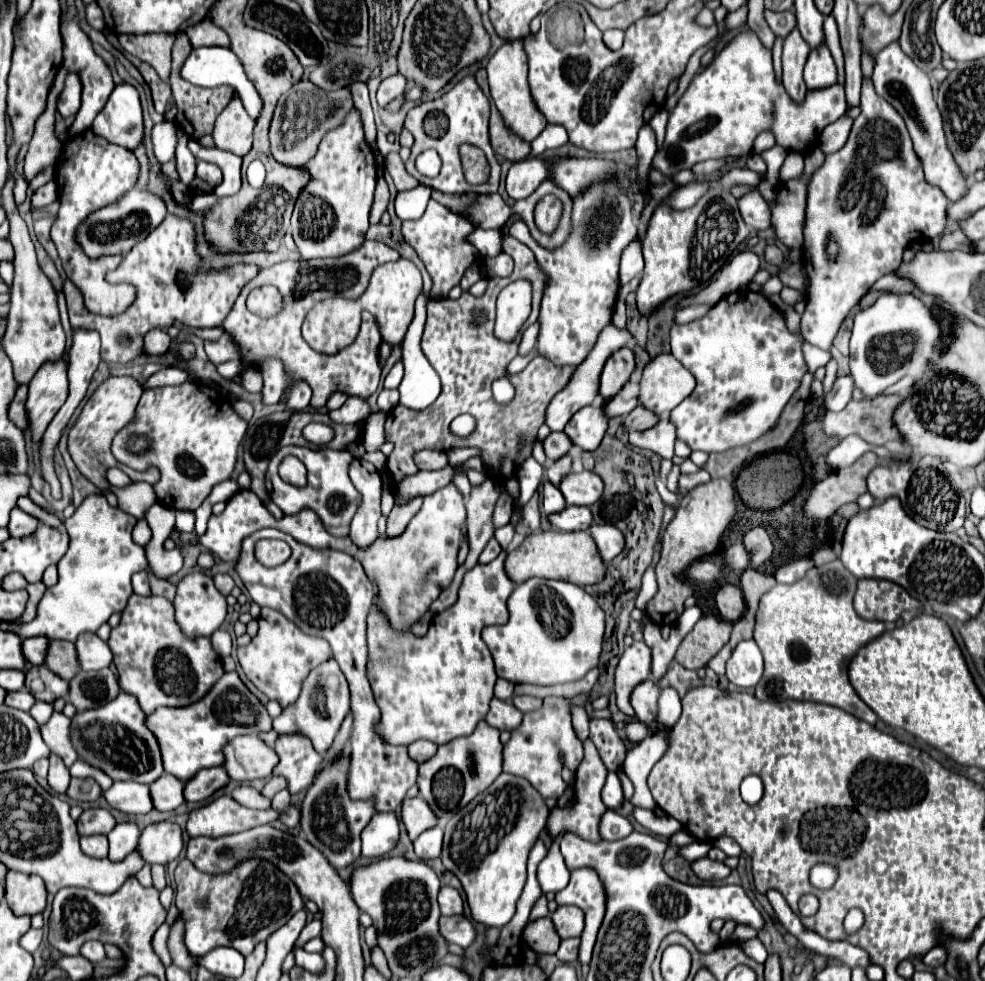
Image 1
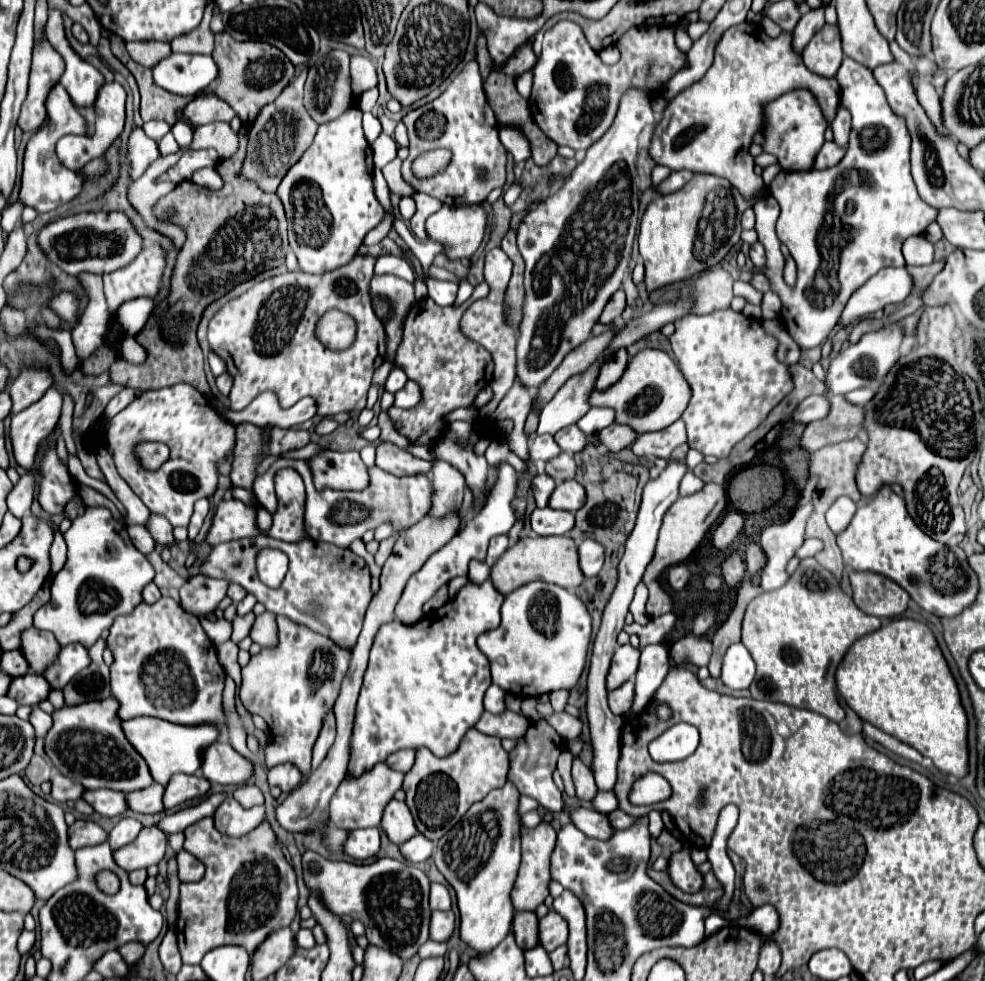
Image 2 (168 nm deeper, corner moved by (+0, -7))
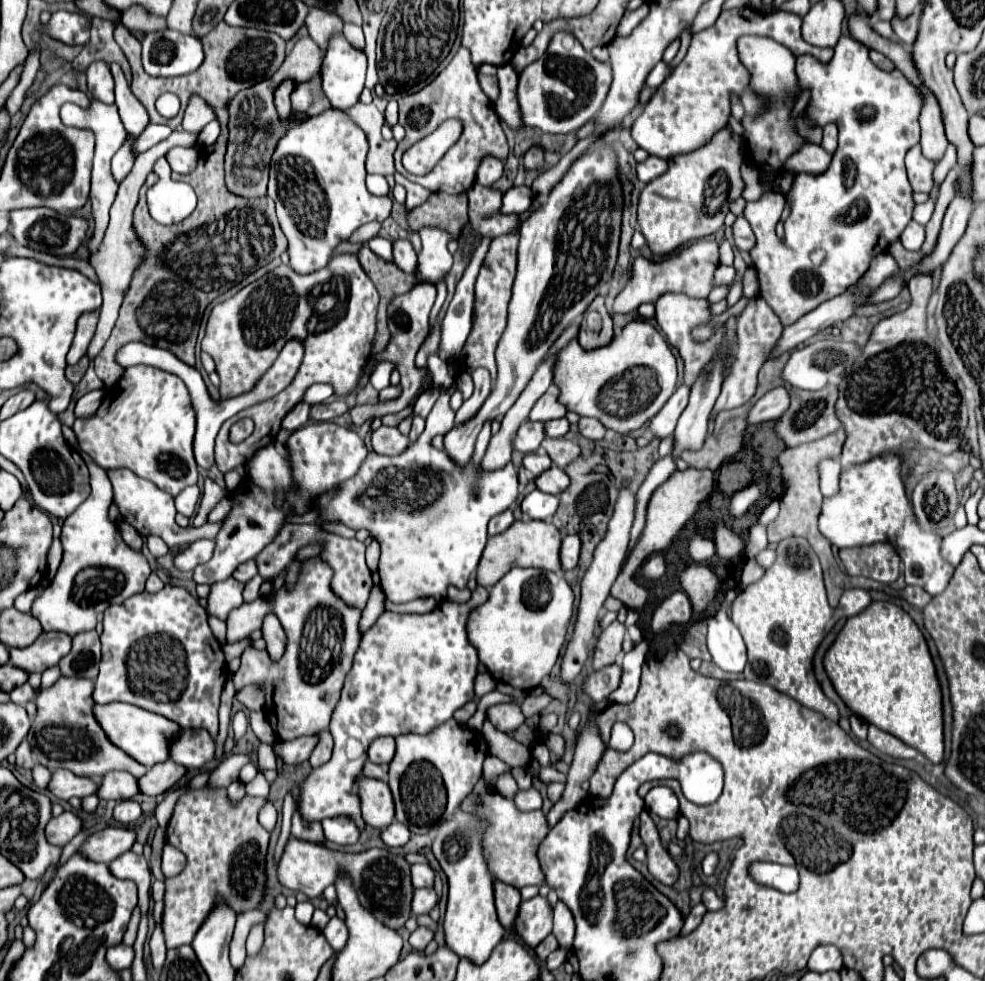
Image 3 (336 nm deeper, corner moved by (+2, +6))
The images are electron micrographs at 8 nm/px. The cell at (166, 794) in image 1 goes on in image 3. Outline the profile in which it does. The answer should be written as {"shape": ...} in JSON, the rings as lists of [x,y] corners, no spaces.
{"shape":[[[110,772],[104,776],[100,790],[98,790],[98,798],[104,800],[132,800],[136,794],[140,794],[140,788],[136,786],[136,778],[128,772]]]}

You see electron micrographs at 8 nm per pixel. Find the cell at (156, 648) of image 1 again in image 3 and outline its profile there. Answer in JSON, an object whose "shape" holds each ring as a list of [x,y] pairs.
{"shape":[[[164,586],[160,592],[156,594],[150,594],[150,592],[140,592],[140,594],[134,594],[132,598],[128,598],[124,604],[116,606],[108,606],[108,610],[104,612],[104,632],[100,636],[102,640],[102,662],[100,662],[100,674],[96,678],[96,688],[94,688],[94,700],[96,704],[110,704],[110,702],[126,702],[126,704],[134,704],[134,706],[140,706],[144,710],[150,710],[150,712],[156,712],[156,714],[162,714],[170,720],[174,720],[176,724],[180,724],[182,728],[204,728],[212,734],[212,738],[216,738],[218,734],[218,706],[220,706],[220,692],[222,692],[222,686],[226,682],[226,676],[228,676],[228,666],[226,666],[226,660],[224,660],[224,652],[220,648],[220,642],[214,638],[208,622],[206,622],[206,610],[198,604],[196,598],[192,598],[184,588],[180,586]]]}

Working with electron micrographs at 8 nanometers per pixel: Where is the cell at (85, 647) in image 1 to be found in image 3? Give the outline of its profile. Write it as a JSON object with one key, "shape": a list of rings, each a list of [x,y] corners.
{"shape":[[[44,632],[28,648],[10,648],[10,662],[26,672],[38,672],[56,666],[72,648],[72,636]]]}

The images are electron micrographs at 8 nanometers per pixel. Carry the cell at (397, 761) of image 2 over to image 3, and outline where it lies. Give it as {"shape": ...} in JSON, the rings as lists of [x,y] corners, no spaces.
{"shape":[[[392,736],[376,738],[368,748],[368,758],[374,764],[388,764],[392,762],[392,754],[396,754],[396,742]]]}

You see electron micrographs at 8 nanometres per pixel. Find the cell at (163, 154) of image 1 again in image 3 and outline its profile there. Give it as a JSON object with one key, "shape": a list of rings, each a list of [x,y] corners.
{"shape":[[[128,134],[126,138],[126,146],[120,148],[116,152],[116,156],[112,158],[112,174],[116,176],[116,180],[120,182],[134,166],[134,158],[136,158],[136,152],[134,152],[134,142],[136,142],[136,136]]]}

